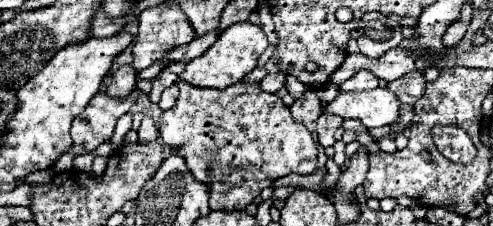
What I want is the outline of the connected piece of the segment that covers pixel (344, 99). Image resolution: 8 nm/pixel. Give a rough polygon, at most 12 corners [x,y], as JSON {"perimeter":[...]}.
{"perimeter":[[388,88],[340,92],[324,112],[364,128],[394,124],[400,100]]}

